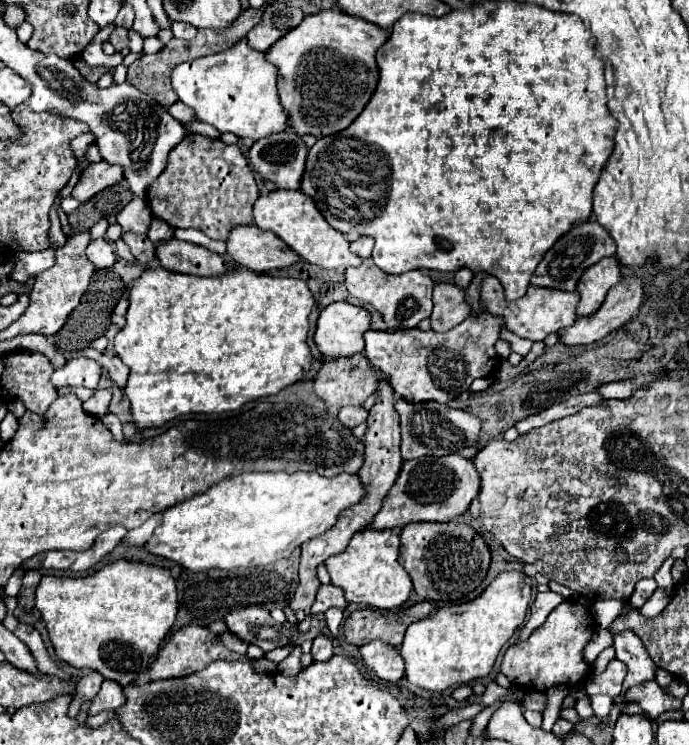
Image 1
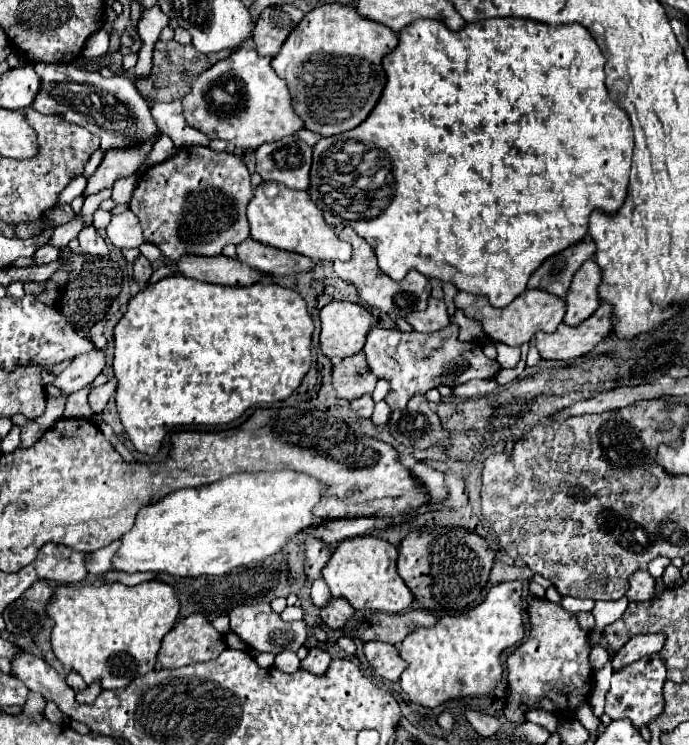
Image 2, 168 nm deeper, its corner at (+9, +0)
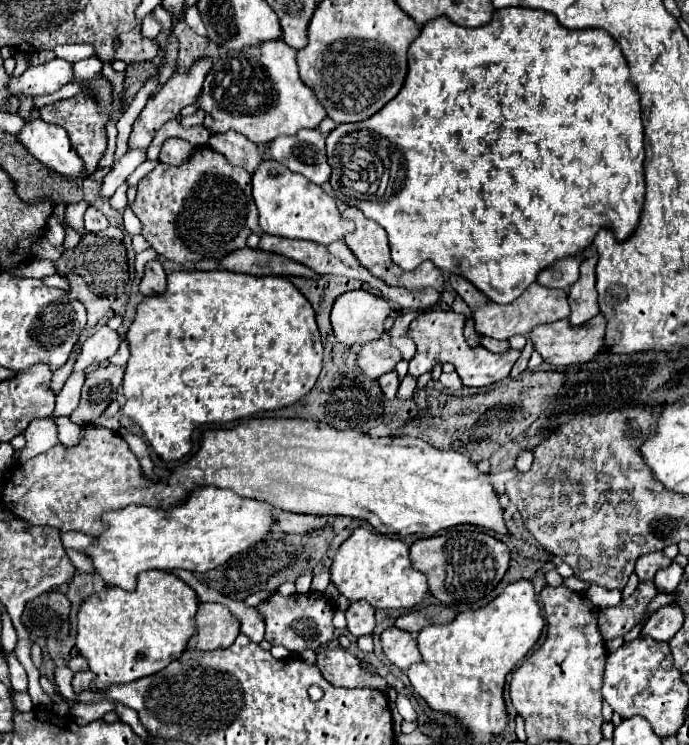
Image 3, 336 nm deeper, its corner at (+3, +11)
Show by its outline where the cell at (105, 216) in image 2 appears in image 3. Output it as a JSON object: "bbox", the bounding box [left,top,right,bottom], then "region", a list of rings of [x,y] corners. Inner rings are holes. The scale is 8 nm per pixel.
{"bbox":[109,184,127,210],"region":[[[125,184],[117,188],[117,192],[109,198],[111,208],[115,208],[115,210],[125,210],[127,208],[127,196],[125,196],[125,192],[127,192],[127,186]]]}

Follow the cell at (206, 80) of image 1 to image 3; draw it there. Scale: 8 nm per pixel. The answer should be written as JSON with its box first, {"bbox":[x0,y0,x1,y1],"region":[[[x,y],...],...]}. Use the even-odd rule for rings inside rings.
{"bbox":[195,40,327,144],"region":[[[269,40],[235,52],[221,54],[195,100],[205,112],[205,128],[211,132],[235,130],[255,144],[267,144],[277,136],[293,136],[301,128],[317,128],[327,116],[297,74],[295,52],[283,40]]]}

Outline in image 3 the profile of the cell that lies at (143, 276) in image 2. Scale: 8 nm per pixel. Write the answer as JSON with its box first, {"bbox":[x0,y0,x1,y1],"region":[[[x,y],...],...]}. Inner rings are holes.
{"bbox":[139,260,165,294],"region":[[[151,260],[145,264],[145,274],[139,284],[141,294],[153,294],[165,290],[165,272],[159,260]]]}

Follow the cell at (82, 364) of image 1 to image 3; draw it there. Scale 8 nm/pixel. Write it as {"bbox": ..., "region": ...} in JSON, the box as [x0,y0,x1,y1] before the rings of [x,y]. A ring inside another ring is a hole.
{"bbox":[73,326,121,372],"region":[[[101,326],[83,342],[83,348],[81,348],[81,354],[77,356],[73,372],[83,372],[87,368],[107,362],[117,352],[119,342],[121,340],[117,332],[109,330],[107,326]]]}

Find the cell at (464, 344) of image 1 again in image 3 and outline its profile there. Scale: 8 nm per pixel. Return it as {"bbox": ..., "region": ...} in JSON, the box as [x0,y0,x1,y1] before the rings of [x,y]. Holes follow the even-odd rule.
{"bbox":[407,310,519,386],"region":[[[429,310],[425,314],[421,314],[421,318],[415,318],[409,324],[407,334],[413,338],[417,352],[413,356],[413,360],[409,360],[409,376],[417,378],[425,372],[431,372],[435,364],[453,364],[455,372],[461,376],[461,382],[465,386],[489,386],[493,382],[499,382],[503,378],[509,376],[515,360],[519,358],[519,350],[507,350],[501,354],[493,354],[489,350],[485,350],[483,346],[469,346],[463,338],[463,322],[465,316],[451,312],[451,310]]]}

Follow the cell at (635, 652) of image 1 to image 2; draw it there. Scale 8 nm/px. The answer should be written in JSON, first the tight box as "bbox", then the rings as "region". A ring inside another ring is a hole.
{"bbox":[605,654,665,729],"region":[[[658,654],[644,657],[623,669],[613,673],[611,689],[607,691],[605,713],[615,719],[629,719],[635,729],[647,727],[653,719],[657,719],[663,711],[663,685],[665,685],[665,663]]]}

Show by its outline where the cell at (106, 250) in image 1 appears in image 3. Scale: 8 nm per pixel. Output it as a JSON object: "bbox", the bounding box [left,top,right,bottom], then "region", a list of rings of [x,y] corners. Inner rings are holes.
{"bbox":[85,208,109,232],"region":[[[87,208],[87,212],[85,212],[85,230],[87,232],[101,232],[101,230],[105,230],[109,226],[109,222],[107,222],[107,218],[99,212],[99,210],[95,210],[95,208]]]}

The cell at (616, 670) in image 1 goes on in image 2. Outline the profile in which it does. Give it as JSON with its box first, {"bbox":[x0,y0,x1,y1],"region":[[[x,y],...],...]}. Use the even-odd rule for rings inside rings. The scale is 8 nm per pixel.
{"bbox":[613,633,665,671],"region":[[[649,633],[649,635],[635,635],[631,637],[613,657],[613,669],[619,671],[621,667],[651,655],[651,653],[659,653],[661,645],[665,643],[665,633]]]}

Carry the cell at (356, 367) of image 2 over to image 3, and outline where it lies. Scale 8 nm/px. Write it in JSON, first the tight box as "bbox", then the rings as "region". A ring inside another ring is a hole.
{"bbox":[357,338,401,380],"region":[[[379,338],[375,342],[365,344],[357,354],[357,368],[363,372],[365,378],[377,380],[379,376],[391,372],[395,364],[401,360],[401,354],[397,348],[393,348],[387,340]]]}

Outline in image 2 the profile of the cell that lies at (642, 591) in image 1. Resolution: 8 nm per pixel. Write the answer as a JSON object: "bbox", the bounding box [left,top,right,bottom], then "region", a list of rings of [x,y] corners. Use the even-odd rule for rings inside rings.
{"bbox":[625,571,655,601],"region":[[[637,571],[629,577],[629,591],[625,593],[629,601],[649,601],[655,597],[655,577],[649,571]]]}

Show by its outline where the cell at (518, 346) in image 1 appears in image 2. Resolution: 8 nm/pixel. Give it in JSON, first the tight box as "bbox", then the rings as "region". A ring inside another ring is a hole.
{"bbox":[495,343,519,369],"region":[[[495,343],[497,345],[497,361],[501,367],[509,369],[509,367],[515,367],[519,363],[519,347],[509,347],[509,345],[503,345],[503,343]]]}

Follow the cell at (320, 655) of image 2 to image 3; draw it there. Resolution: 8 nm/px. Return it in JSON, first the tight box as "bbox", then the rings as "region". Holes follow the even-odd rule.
{"bbox":[317,648,390,690],"region":[[[319,648],[317,666],[325,676],[325,680],[341,688],[355,688],[359,684],[375,684],[379,690],[390,687],[387,680],[381,676],[363,676],[363,672],[359,672],[357,656],[349,654],[343,648],[333,648],[333,650]]]}

